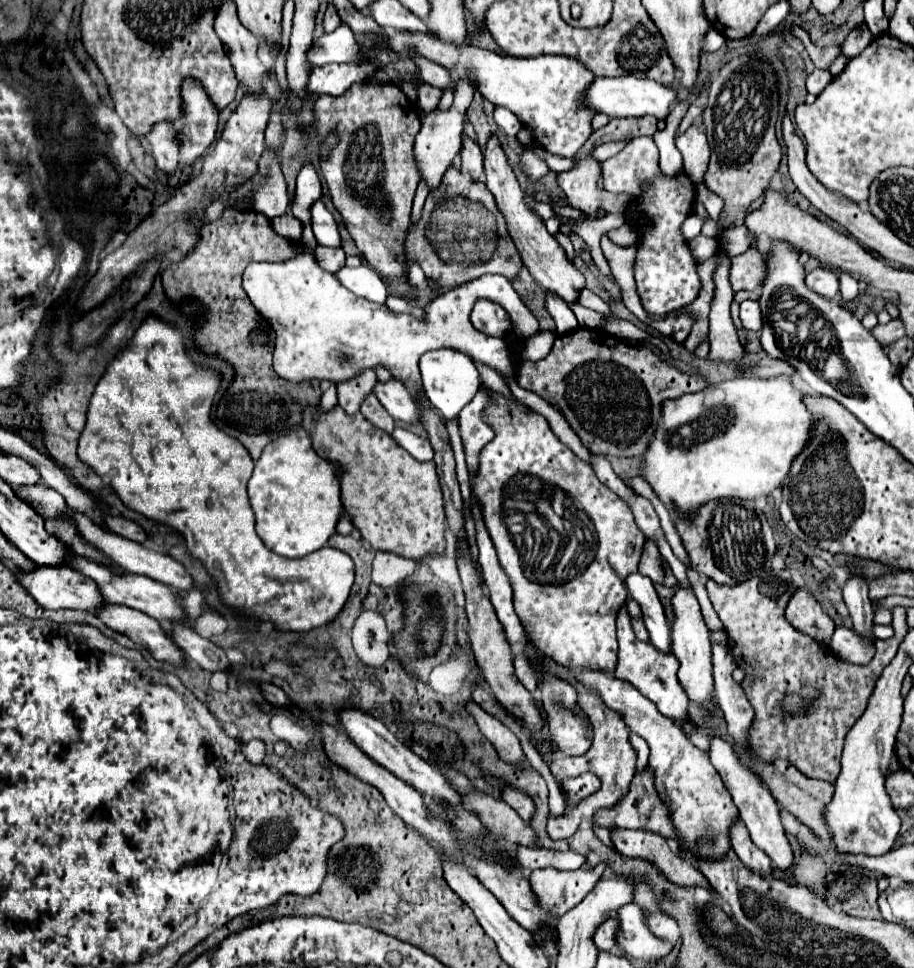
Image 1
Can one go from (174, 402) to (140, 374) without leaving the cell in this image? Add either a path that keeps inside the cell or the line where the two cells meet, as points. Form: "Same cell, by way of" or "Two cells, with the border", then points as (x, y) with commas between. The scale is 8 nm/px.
Same cell, by way of (173, 399)

